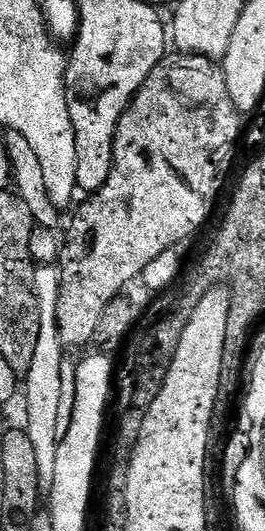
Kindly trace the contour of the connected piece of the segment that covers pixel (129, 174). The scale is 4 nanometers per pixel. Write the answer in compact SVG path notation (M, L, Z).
M171 52L156 64L153 72L149 72L145 84L141 84L141 88L135 93L135 98L128 104L127 110L117 124L115 147L113 148L113 168L109 172L109 180L105 180L102 188L96 190L86 200L83 200L87 202L81 203L82 201L80 201L78 203L78 206L80 205L79 211L76 212L75 219L71 222L71 239L68 242L66 240L65 245L62 247L57 316L59 320L59 335L64 347L90 347L95 341L97 324L101 324L101 316L105 316L105 308L109 308L109 304L114 298L124 293L128 289L127 285L133 280L135 282L145 272L145 268L157 256L160 256L161 252L176 249L180 245L178 242L183 242L186 238L193 237L206 224L207 217L211 214L211 205L214 204L215 197L219 194L219 178L226 176L227 169L230 168L231 161L235 158L235 145L238 144L239 133L243 130L242 121L244 122L244 119L241 117L239 109L233 104L233 100L229 96L229 84L225 84L225 72L216 59L197 56L196 54Z

